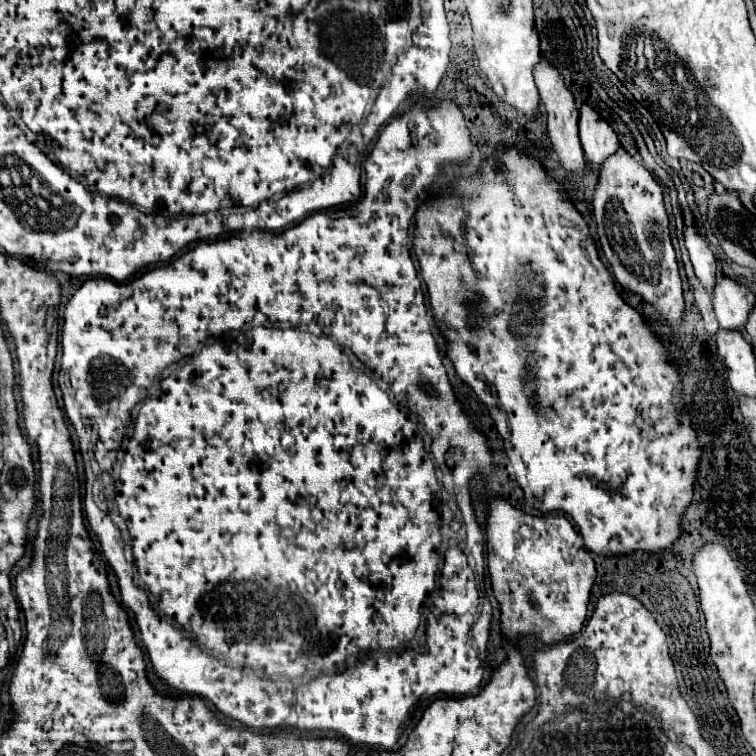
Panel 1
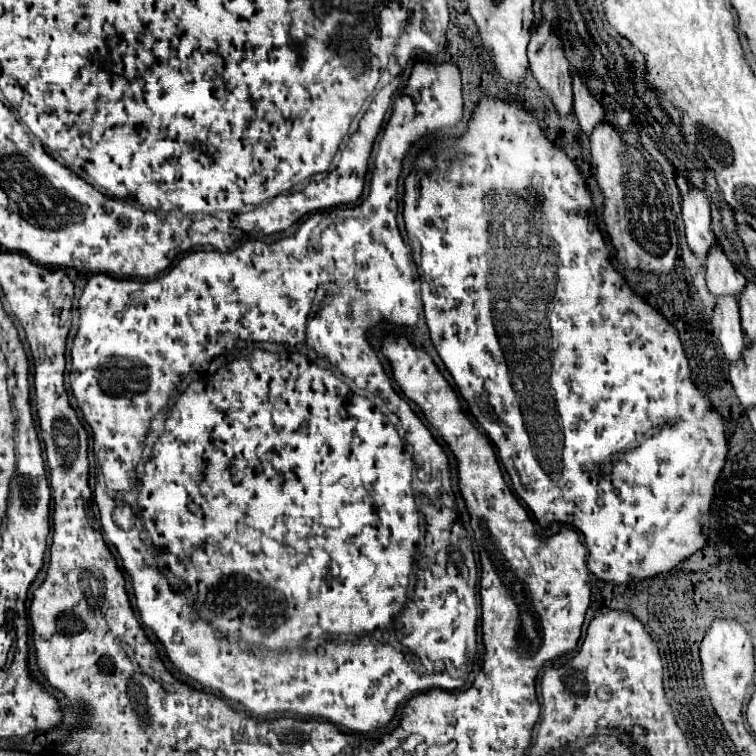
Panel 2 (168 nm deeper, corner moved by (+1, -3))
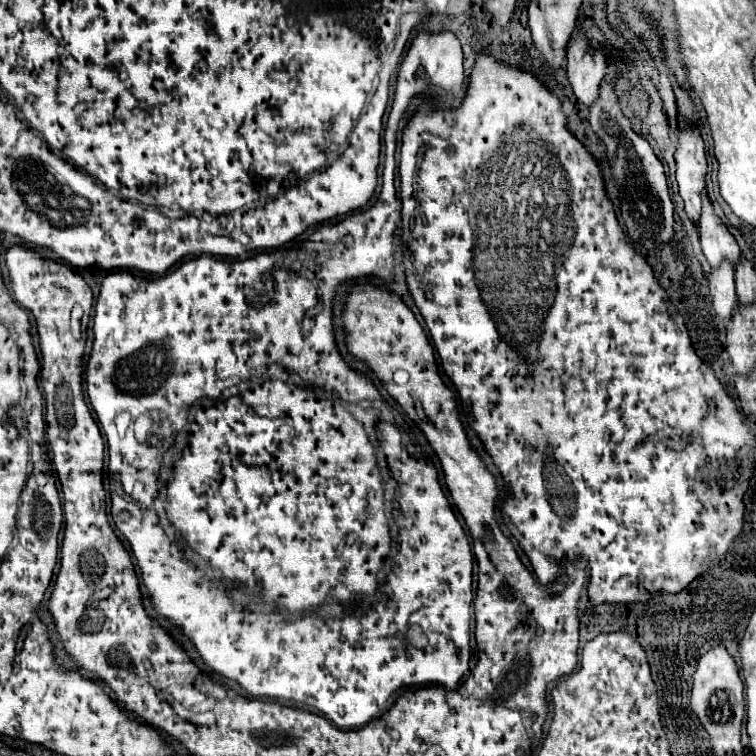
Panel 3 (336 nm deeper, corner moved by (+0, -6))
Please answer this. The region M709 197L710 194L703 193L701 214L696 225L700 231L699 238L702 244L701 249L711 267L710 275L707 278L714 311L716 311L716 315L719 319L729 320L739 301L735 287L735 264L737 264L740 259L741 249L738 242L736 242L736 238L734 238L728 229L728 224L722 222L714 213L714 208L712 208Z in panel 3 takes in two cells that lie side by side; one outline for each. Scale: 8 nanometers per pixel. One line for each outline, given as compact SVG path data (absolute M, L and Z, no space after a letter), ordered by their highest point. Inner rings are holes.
M703 193L701 214L696 223L700 231L701 249L711 268L720 266L725 259L735 265L740 259L741 249L728 229L728 224L714 213L709 197L710 194Z
M727 259L723 260L720 266L711 268L707 278L717 317L729 320L739 301L735 287L734 263L730 263Z

